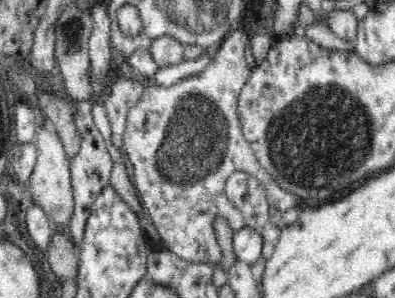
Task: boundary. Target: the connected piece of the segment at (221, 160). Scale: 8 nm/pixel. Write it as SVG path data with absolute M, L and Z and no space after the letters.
M240 22L236 28L229 31L228 37L219 43L213 60L200 73L180 80L170 87L147 83L139 100L128 110L125 120L123 150L129 156L129 164L133 168L131 178L139 194L138 200L169 252L179 259L196 264L211 264L217 267L221 262L221 249L213 226L217 217L225 217L233 231L246 226L243 215L225 196L223 188L227 177L235 171L243 171L252 175L263 174L263 178L272 178L260 166L251 145L246 141L238 117L239 94L251 70L244 57L247 41L247 32L244 31L243 22Z

